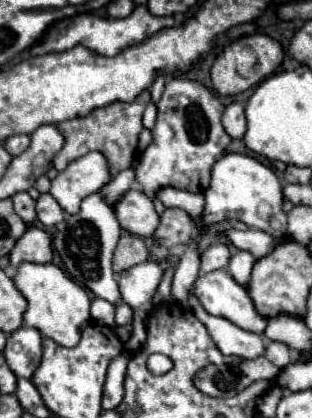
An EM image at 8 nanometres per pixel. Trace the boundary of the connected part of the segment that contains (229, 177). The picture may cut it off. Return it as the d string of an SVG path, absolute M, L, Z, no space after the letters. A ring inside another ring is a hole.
M240 153L222 155L212 167L212 181L210 187L204 191L204 197L206 197L204 205L206 225L214 225L224 219L240 219L248 227L268 231L274 237L286 235L286 213L282 211L282 185L276 173L254 157ZM264 205L270 209L260 211Z

